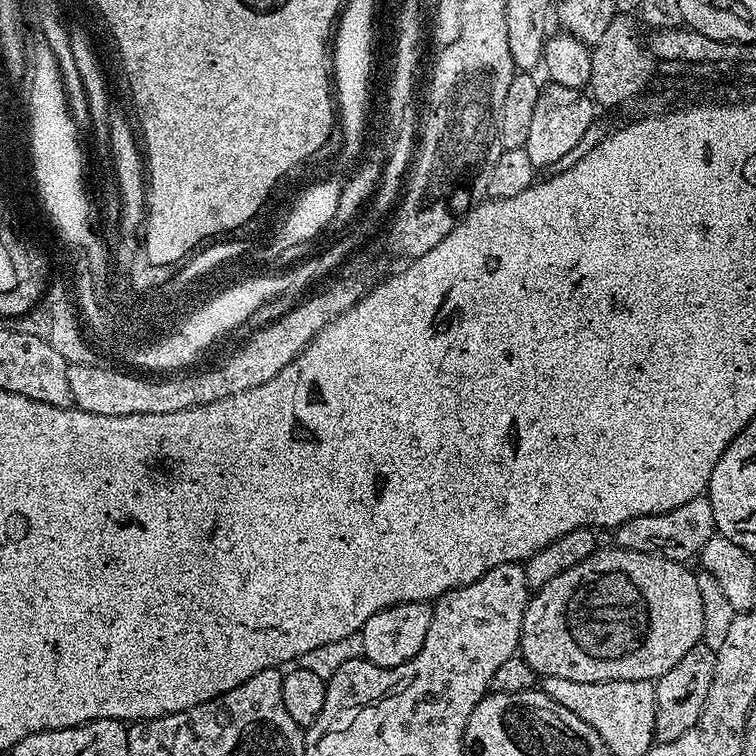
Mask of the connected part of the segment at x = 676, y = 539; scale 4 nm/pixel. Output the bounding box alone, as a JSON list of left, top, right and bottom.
[614,495,715,562]

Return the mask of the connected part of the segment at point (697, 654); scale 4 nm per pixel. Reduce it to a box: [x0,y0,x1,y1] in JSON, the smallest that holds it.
[654,642,716,743]

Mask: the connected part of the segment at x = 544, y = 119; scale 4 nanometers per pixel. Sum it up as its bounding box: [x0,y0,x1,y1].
[523,82,598,170]

